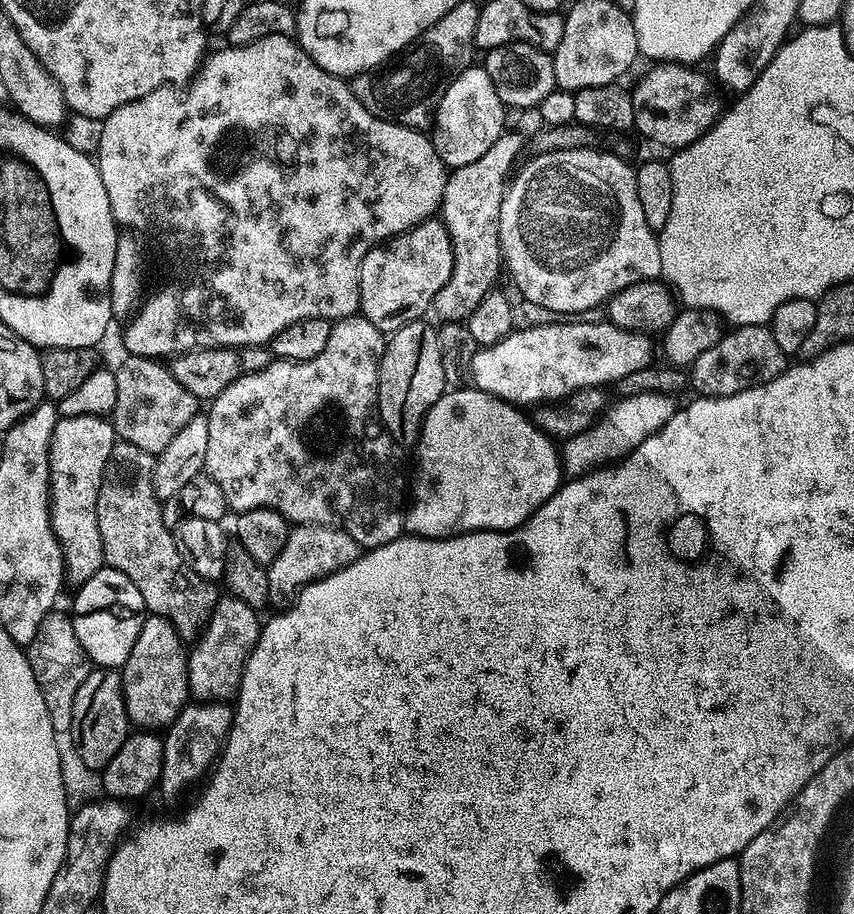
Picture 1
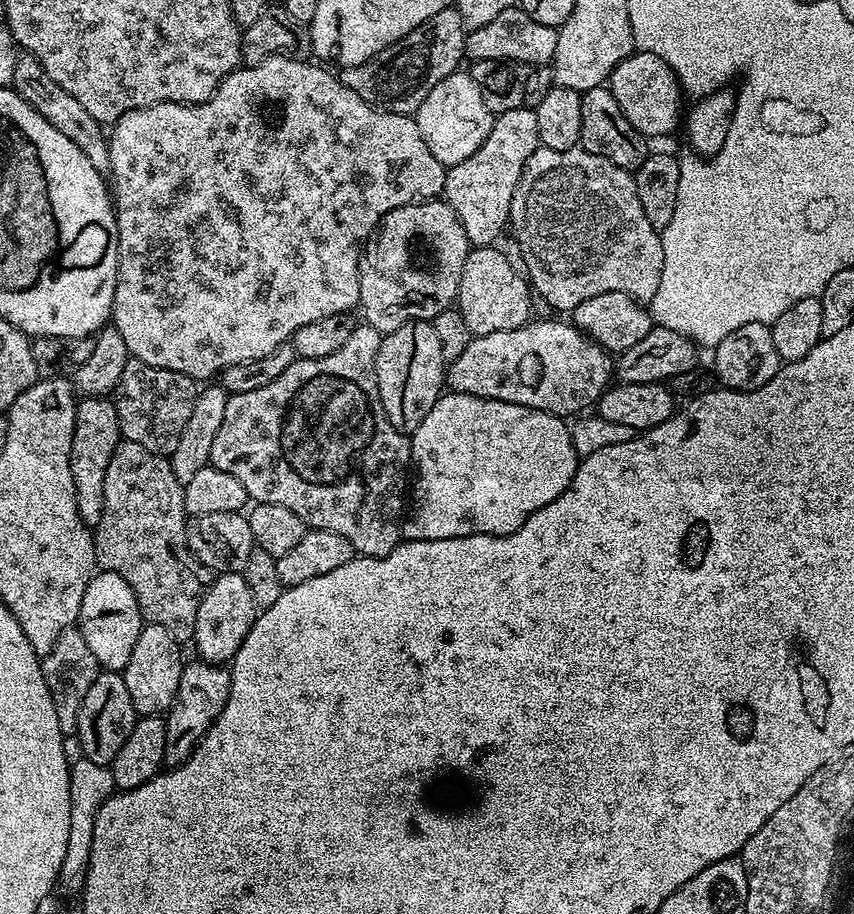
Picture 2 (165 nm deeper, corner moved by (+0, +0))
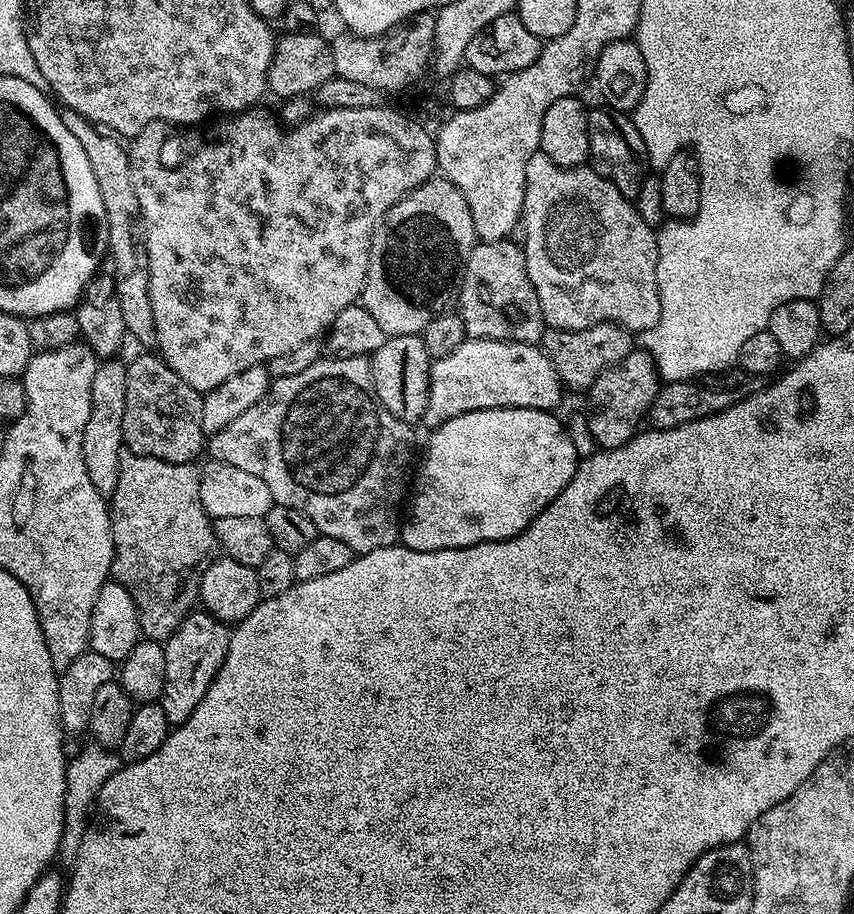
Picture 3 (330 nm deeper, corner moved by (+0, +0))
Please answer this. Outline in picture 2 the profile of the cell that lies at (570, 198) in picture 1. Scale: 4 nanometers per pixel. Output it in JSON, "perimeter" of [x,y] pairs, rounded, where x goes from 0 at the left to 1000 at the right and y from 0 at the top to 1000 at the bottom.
{"perimeter":[[[678,160],[662,166],[629,162],[616,177],[609,201],[602,208],[598,249],[626,323],[652,337],[656,340],[652,342],[669,342],[689,326],[715,318],[728,318],[751,330],[762,330],[770,317],[770,307],[775,305],[773,255],[762,249],[752,230],[741,189],[719,182],[719,177],[700,168],[685,166]]]}

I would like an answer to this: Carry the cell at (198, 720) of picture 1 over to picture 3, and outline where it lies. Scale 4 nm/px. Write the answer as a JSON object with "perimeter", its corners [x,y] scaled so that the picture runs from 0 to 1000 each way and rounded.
{"perimeter":[[[226,667],[192,705],[194,746],[185,769],[190,772],[198,793],[215,792],[218,786],[222,786],[222,781],[232,777],[232,768],[241,764],[241,755],[246,755],[246,746],[251,746],[265,720],[270,697],[268,684],[251,676],[245,670]]]}

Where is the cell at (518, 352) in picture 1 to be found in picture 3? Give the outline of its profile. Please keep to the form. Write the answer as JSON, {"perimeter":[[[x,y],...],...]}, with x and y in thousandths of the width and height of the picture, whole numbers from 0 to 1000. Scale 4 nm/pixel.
{"perimeter":[[[546,370],[532,387],[507,394],[504,405],[504,422],[495,463],[502,469],[513,467],[536,453],[570,446],[636,446],[651,449],[656,442],[658,419],[644,392],[635,380],[626,376],[609,376],[605,372],[554,372]]]}

